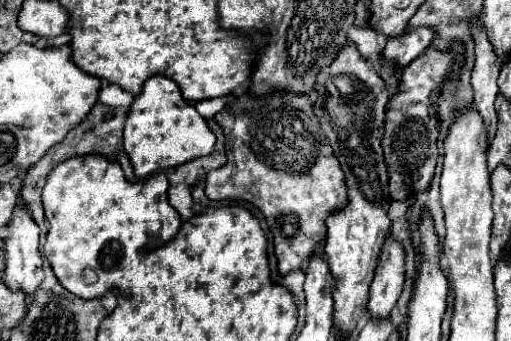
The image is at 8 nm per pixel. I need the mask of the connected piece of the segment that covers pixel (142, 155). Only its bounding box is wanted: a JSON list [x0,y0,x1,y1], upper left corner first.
[123,74,215,176]

